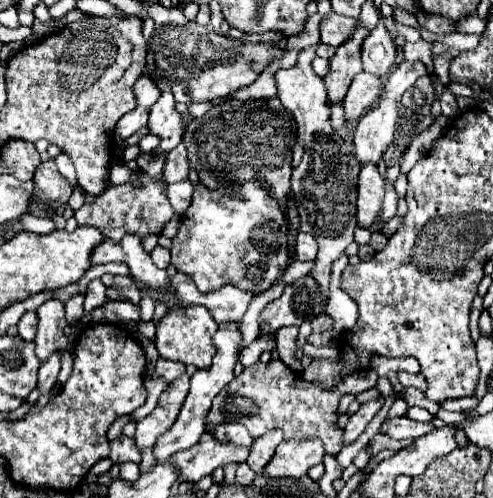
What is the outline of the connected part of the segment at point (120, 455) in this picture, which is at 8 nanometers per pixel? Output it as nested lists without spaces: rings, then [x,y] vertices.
[[[120,437],[116,441],[110,443],[112,447],[112,453],[110,453],[110,459],[112,463],[126,463],[126,461],[132,461],[132,463],[140,463],[142,457],[140,457],[140,449],[136,447],[134,439],[130,437]]]

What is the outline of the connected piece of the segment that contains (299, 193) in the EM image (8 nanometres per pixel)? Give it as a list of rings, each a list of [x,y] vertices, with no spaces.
[[[316,45],[300,51],[300,61],[292,69],[280,69],[276,75],[278,97],[286,109],[292,111],[298,123],[298,143],[304,147],[304,157],[292,171],[292,197],[298,205],[300,231],[310,233],[318,241],[316,265],[310,277],[318,283],[322,299],[328,299],[330,271],[332,263],[344,255],[344,249],[354,241],[356,229],[356,183],[360,165],[354,153],[344,147],[338,133],[332,133],[330,107],[324,81],[314,73],[312,59],[316,55]]]

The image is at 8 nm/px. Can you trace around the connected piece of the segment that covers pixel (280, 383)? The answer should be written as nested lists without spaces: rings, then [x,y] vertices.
[[[270,359],[268,363],[254,363],[244,367],[244,371],[234,377],[216,397],[208,413],[208,421],[242,421],[250,435],[256,439],[270,429],[282,429],[284,439],[312,439],[320,437],[328,455],[338,455],[342,449],[342,427],[338,427],[338,403],[346,393],[362,393],[376,385],[376,371],[366,369],[366,373],[352,373],[344,377],[334,389],[322,389],[312,381],[306,381],[300,373],[288,369],[280,359]]]

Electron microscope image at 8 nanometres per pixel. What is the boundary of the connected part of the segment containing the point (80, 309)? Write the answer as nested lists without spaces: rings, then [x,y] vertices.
[[[80,291],[80,293],[72,295],[66,301],[66,321],[68,321],[68,325],[82,319],[82,315],[84,315],[84,297],[86,297],[86,291]]]

